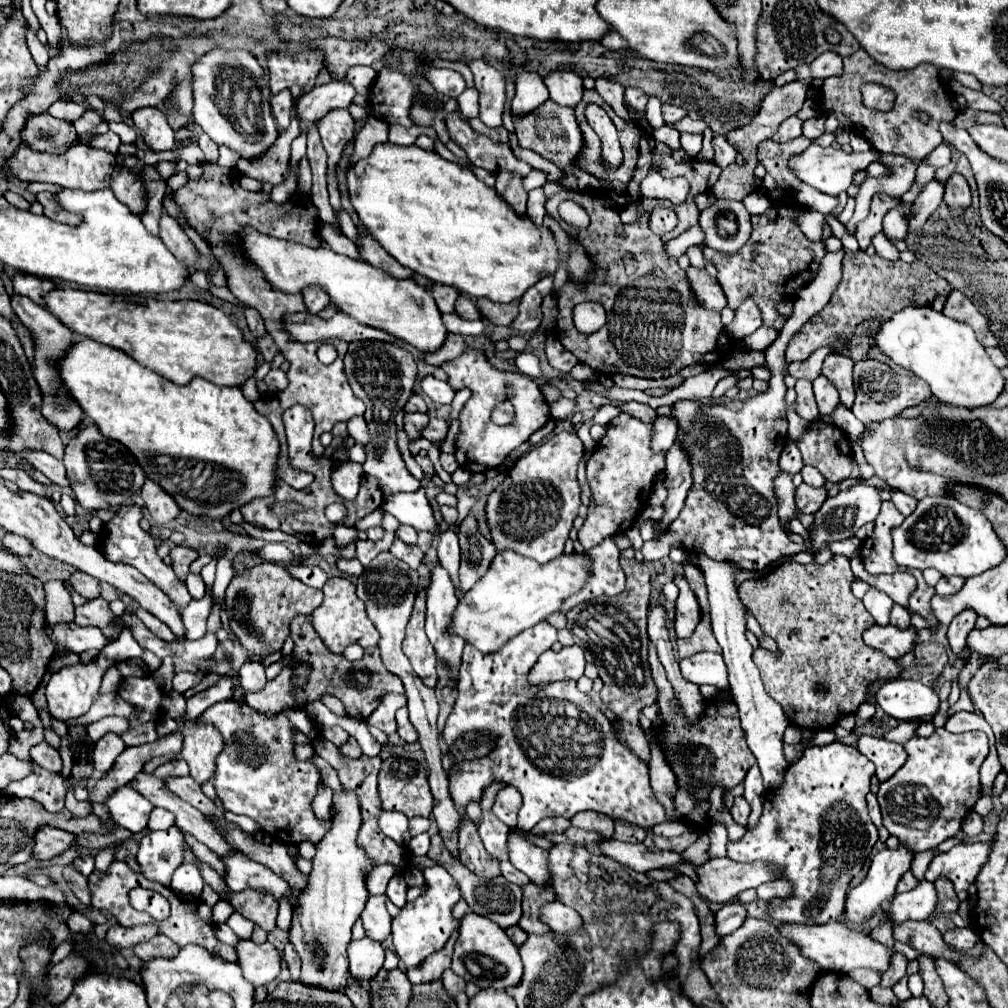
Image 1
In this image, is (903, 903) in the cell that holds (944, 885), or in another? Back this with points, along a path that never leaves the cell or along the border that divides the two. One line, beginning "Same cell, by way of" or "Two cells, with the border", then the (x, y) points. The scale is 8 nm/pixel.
Two cells, with the border (927, 919), (933, 913), (933, 910), (936, 908), (938, 900), (937, 891), (935, 890), (934, 883)

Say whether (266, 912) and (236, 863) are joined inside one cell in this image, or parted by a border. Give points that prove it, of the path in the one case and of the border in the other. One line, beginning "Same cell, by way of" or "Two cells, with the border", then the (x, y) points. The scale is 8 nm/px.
Two cells, with the border (229, 892), (242, 892), (246, 889), (258, 889), (270, 892), (270, 895), (273, 895), (278, 901)

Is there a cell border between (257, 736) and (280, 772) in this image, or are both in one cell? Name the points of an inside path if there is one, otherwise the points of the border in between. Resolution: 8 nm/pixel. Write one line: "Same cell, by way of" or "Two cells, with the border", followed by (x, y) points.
Same cell, by way of (279, 748)

